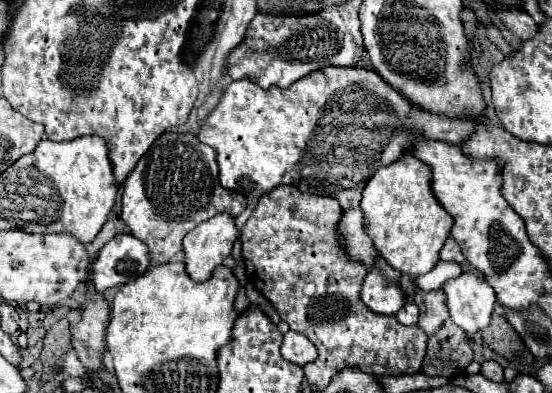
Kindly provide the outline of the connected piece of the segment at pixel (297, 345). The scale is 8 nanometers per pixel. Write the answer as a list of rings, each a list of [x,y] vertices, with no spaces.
[[[288,331],[284,335],[284,343],[282,343],[282,357],[290,363],[304,367],[306,363],[316,359],[316,347],[308,337],[304,337],[296,331]]]

